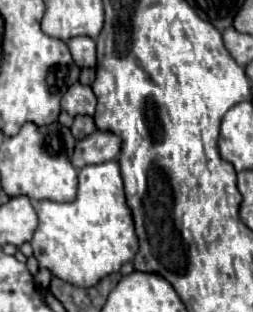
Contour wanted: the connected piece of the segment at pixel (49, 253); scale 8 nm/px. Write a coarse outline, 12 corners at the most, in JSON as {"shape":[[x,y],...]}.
{"shape":[[117,161],[35,201],[39,267],[93,287],[139,249]]}

